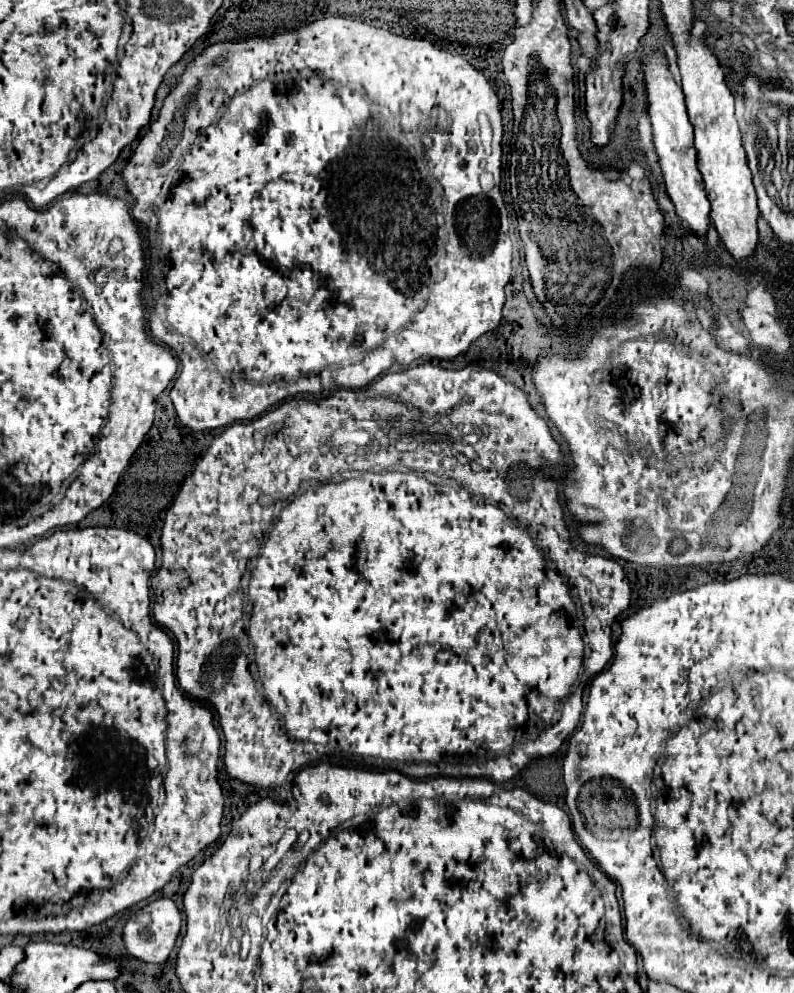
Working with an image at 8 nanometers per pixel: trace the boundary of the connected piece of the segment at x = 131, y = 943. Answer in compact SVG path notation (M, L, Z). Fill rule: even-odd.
M157 898L149 902L139 912L135 912L133 918L129 918L129 922L123 928L125 954L147 964L165 964L179 936L181 920L183 920L183 914L171 898Z

